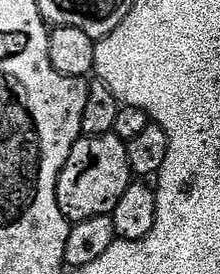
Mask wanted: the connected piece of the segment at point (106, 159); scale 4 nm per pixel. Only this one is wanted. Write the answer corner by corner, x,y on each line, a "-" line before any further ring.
117,132
95,137
83,135
72,147
58,176
58,206
67,221
75,223
94,216
113,214
116,203
120,203
120,195
128,191
132,184
128,151
126,141
118,136

